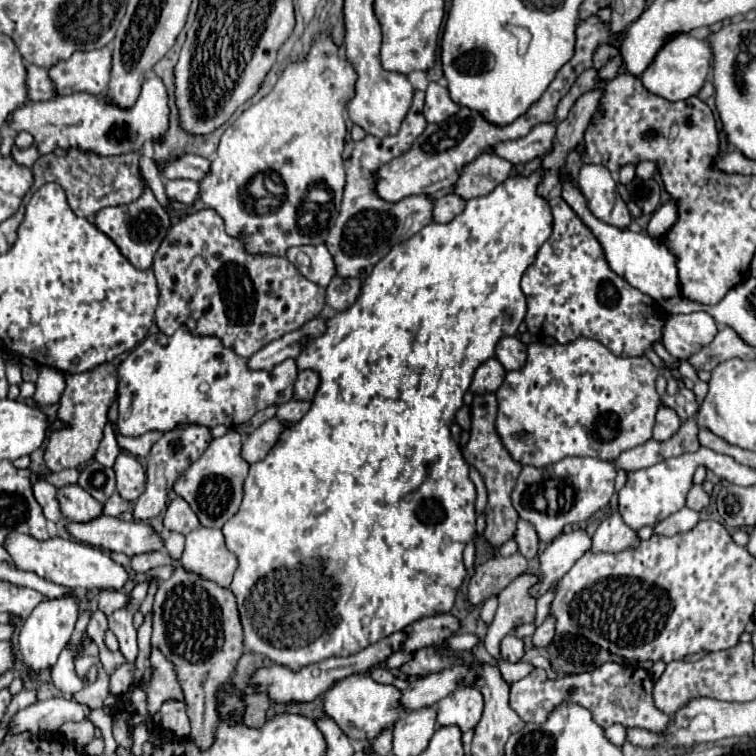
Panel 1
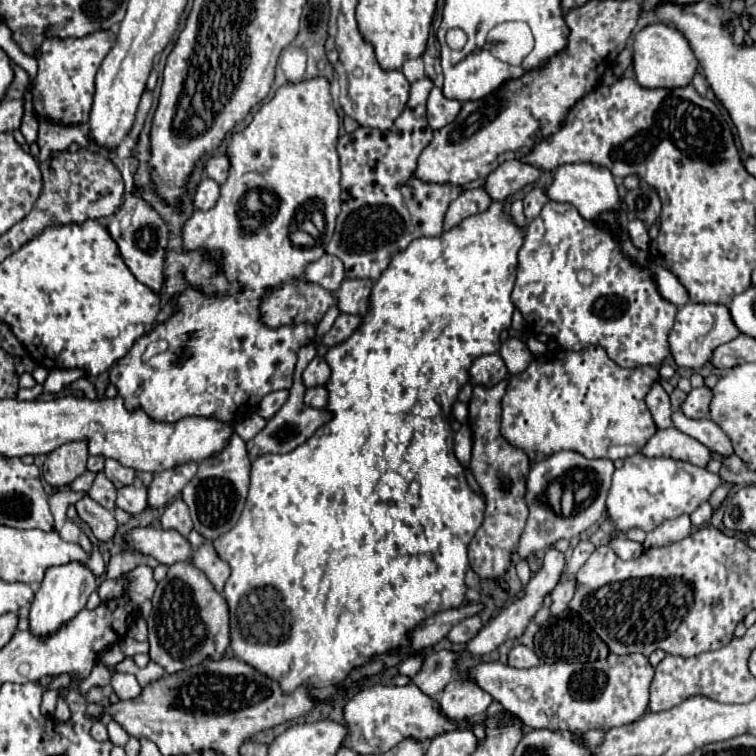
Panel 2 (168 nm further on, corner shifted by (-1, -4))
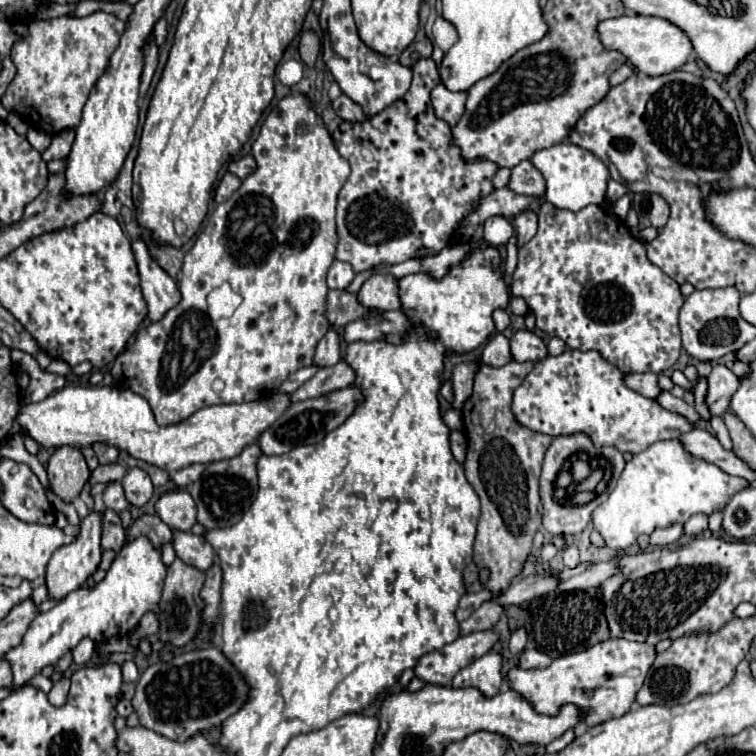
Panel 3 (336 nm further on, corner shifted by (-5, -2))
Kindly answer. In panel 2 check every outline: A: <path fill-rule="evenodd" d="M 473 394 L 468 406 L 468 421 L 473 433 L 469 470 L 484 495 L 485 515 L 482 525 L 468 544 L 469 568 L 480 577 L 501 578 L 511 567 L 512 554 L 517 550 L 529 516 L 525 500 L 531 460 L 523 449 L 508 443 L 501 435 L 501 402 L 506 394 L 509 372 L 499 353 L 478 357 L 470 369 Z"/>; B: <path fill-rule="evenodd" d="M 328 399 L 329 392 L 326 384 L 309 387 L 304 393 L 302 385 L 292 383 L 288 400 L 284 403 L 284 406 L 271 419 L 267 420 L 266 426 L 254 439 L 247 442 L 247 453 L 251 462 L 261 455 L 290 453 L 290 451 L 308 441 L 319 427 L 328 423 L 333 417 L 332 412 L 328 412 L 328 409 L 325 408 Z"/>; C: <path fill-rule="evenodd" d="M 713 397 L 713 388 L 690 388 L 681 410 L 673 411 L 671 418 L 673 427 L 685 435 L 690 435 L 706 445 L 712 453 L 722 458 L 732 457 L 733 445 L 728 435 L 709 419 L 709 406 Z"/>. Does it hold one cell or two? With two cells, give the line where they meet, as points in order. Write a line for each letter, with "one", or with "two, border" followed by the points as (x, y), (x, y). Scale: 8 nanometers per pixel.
A: two, border (508, 378), (503, 378), (490, 386), (483, 384), (473, 386)
B: two, border (305, 393), (303, 401), (309, 407), (324, 408)
C: two, border (680, 410), (691, 418), (708, 418)

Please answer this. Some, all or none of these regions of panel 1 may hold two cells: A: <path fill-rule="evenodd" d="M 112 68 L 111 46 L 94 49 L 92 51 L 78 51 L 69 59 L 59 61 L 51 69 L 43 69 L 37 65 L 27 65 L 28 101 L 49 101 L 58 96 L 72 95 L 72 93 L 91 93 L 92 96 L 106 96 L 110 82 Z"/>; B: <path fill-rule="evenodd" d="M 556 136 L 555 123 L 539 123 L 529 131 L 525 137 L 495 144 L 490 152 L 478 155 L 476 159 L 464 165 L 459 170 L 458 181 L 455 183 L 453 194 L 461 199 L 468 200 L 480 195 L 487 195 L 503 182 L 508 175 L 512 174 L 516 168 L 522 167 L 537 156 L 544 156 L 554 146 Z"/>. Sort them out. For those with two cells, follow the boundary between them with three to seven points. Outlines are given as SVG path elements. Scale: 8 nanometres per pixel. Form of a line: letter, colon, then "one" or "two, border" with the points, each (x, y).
A: two, border (48, 70), (47, 75), (54, 83), (58, 95)
B: two, border (490, 152), (505, 158), (515, 168)

